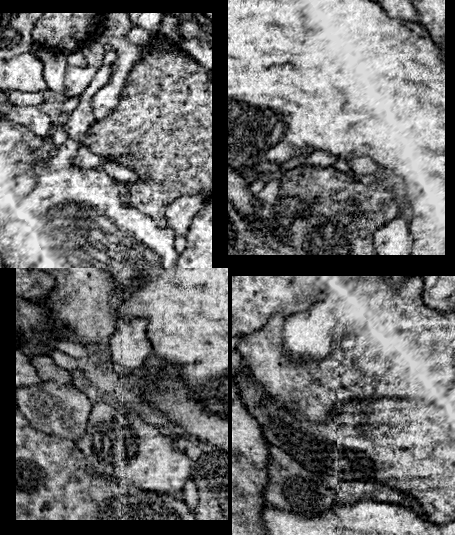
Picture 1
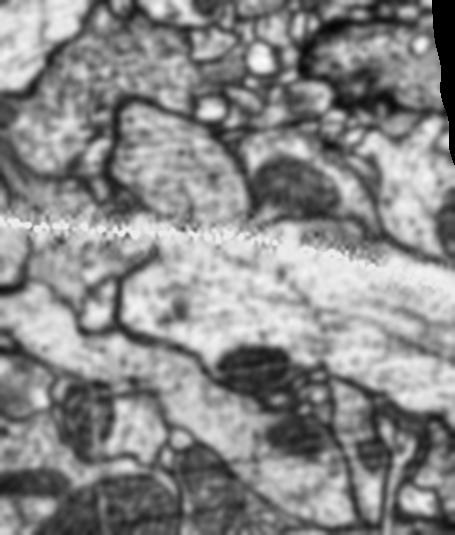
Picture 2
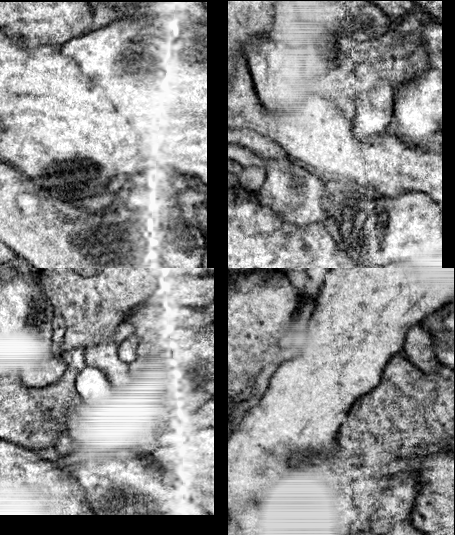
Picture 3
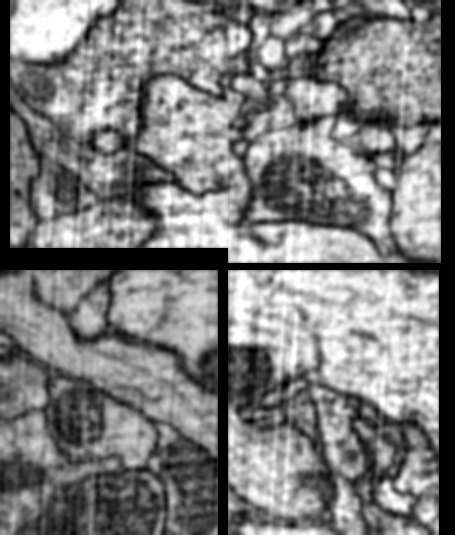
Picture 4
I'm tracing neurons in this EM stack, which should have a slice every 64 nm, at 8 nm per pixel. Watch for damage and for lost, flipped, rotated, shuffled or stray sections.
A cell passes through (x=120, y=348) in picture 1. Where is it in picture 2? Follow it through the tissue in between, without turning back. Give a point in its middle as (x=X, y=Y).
(x=99, y=316)

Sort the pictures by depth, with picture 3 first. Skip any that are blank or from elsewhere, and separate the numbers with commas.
3, 2, 4, 1

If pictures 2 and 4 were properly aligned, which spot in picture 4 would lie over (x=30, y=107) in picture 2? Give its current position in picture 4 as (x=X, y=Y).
(x=67, y=83)

